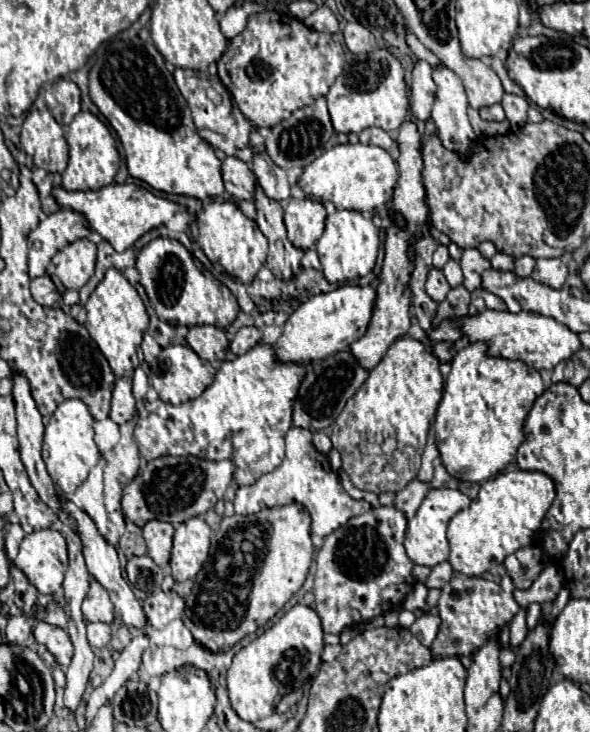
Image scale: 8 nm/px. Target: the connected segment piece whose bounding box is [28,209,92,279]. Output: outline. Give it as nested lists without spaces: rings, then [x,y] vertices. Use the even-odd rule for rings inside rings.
[[[60,209],[58,213],[42,217],[40,225],[28,235],[30,277],[46,273],[50,259],[76,239],[88,237],[92,231],[86,227],[82,213],[74,209]]]

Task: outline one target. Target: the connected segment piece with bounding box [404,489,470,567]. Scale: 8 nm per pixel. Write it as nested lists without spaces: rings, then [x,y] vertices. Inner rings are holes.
[[[430,489],[422,501],[418,513],[407,523],[404,547],[406,547],[408,557],[416,565],[426,565],[426,567],[434,567],[434,565],[446,561],[448,559],[448,539],[446,539],[448,521],[458,511],[466,509],[468,505],[470,505],[470,499],[458,489]]]

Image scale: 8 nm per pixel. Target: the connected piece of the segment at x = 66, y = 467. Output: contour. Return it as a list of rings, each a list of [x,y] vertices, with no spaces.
[[[66,399],[56,407],[52,413],[46,431],[44,431],[44,443],[42,443],[42,457],[48,467],[48,473],[54,481],[54,485],[64,493],[72,495],[88,477],[90,469],[100,461],[100,451],[94,443],[94,429],[92,429],[94,417],[88,415],[88,407],[80,399]]]

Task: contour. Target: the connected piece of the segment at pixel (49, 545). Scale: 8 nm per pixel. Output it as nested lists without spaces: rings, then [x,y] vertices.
[[[54,529],[30,533],[20,543],[20,553],[14,565],[28,577],[28,581],[44,595],[62,587],[68,571],[68,553],[64,537]]]

